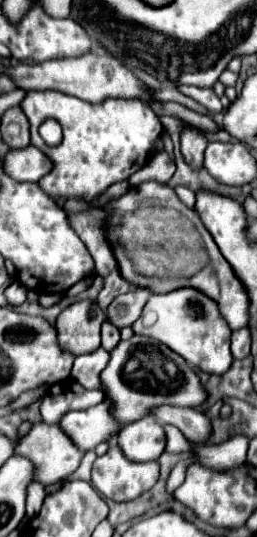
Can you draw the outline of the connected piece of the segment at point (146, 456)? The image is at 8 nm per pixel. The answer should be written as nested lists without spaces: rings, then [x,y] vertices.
[[[140,418],[126,424],[118,434],[118,446],[124,450],[128,460],[150,462],[158,460],[166,448],[164,428],[152,418]]]

